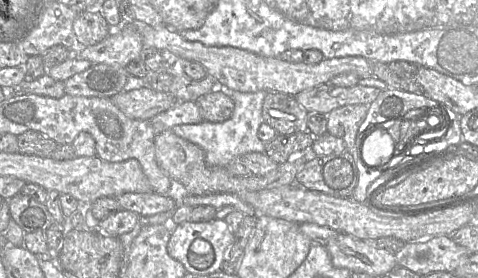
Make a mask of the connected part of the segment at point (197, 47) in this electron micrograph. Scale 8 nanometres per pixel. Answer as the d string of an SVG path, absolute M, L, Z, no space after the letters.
M140 25L140 28L143 47L153 47L159 51L168 50L180 58L198 62L219 84L239 92L253 93L264 90L295 96L301 91L329 83L333 77L343 73L354 73L359 78L372 76L372 62L362 56L324 58L317 64L303 61L291 63L279 57L265 57L236 47L206 46L200 42L190 42L179 32L166 26Z

